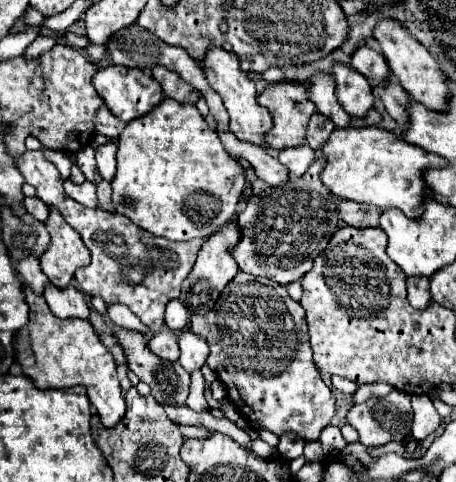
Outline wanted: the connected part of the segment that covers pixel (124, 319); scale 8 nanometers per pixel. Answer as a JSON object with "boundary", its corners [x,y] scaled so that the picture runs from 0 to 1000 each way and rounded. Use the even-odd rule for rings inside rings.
{"boundary":[[[237,631],[232,656],[241,660],[246,672],[259,672],[268,680],[294,680],[303,689],[325,689],[325,680],[272,631]]]}

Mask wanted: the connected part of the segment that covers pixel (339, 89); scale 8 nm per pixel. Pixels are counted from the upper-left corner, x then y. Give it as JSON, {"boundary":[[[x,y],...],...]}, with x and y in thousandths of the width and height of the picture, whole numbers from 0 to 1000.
{"boundary":[[[732,133],[732,158],[741,216],[768,241],[798,245],[820,224],[820,199],[807,166],[754,133]]]}

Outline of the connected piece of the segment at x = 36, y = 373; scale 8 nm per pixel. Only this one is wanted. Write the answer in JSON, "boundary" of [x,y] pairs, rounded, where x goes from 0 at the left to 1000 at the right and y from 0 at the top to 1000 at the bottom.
{"boundary":[[[53,593],[53,610],[66,635],[66,668],[39,689],[39,701],[31,705],[35,743],[53,776],[83,809],[154,805],[162,797],[189,801],[197,834],[211,842],[224,880],[232,888],[259,880],[272,867],[276,838],[254,780],[254,751],[246,734],[219,714],[202,672],[175,660],[132,664],[110,647],[92,610],[75,610],[61,593]]]}

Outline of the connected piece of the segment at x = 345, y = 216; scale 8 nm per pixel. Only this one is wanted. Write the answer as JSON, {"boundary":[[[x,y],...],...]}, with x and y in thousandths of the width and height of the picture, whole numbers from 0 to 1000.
{"boundary":[[[754,415],[746,423],[746,452],[763,469],[789,469],[789,473],[829,469],[829,456],[833,456],[838,440],[842,440],[838,432],[820,432],[820,427],[785,423],[785,419],[763,419],[763,415]]]}

